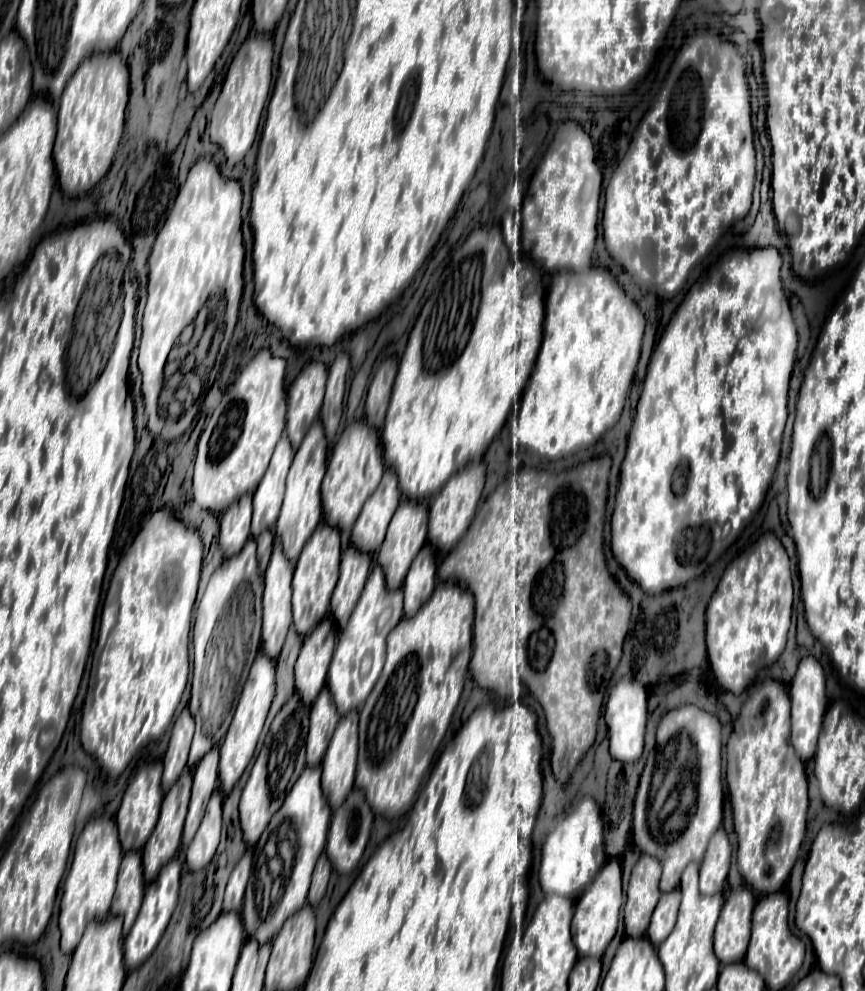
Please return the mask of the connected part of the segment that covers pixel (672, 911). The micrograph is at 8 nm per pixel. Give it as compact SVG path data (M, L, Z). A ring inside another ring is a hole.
M673 889L673 891L661 895L661 901L657 903L657 909L653 911L651 925L647 929L647 937L653 941L653 945L659 945L673 929L679 901L681 901L679 889Z

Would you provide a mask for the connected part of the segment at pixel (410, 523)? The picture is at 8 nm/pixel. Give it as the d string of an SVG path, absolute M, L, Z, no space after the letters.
M401 503L397 507L397 513L393 515L393 521L389 523L385 541L377 553L377 563L383 565L383 569L387 573L389 587L397 587L403 583L411 561L415 559L415 555L423 547L425 537L427 537L427 515L429 515L429 511L423 503Z

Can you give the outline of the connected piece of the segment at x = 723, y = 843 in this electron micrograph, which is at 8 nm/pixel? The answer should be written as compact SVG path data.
M719 829L713 835L713 841L709 841L709 849L705 851L705 857L701 861L699 887L703 895L711 895L723 889L729 873L729 861L731 861L731 845L725 835L725 829Z

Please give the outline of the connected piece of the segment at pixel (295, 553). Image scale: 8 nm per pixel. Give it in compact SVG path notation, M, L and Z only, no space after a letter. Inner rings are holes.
M313 421L313 425L309 427L309 433L305 433L305 441L301 441L299 449L295 451L289 475L287 475L287 489L285 489L285 499L283 499L283 507L279 513L279 521L275 525L275 533L281 535L283 541L283 549L289 561L297 561L301 547L305 545L305 541L311 537L313 529L317 527L317 523L321 521L321 481L327 469L327 439L325 439L325 431L321 421Z

